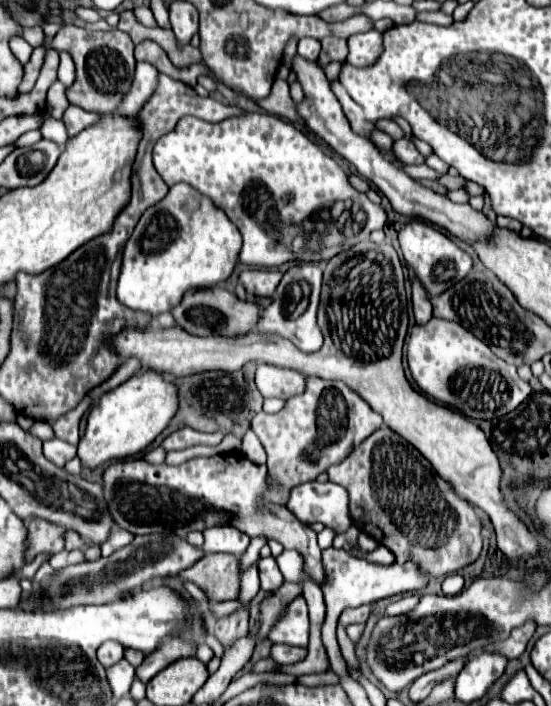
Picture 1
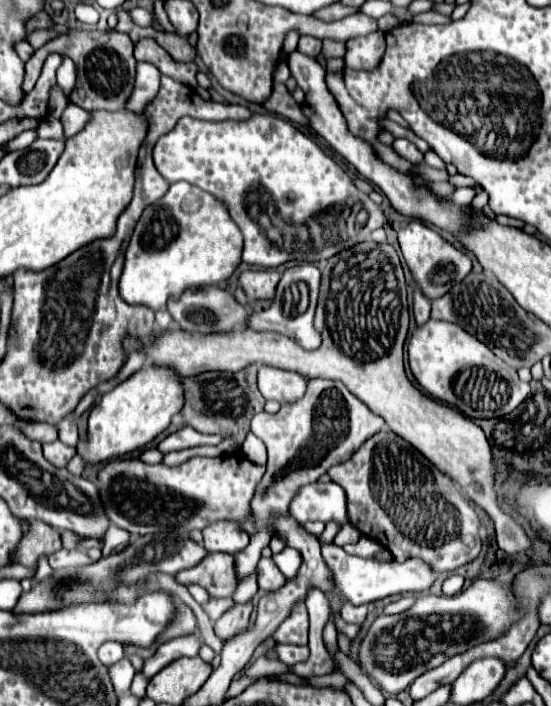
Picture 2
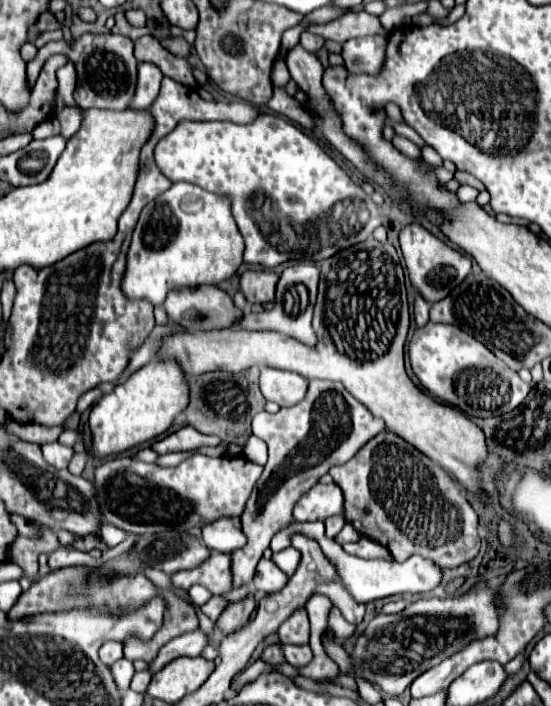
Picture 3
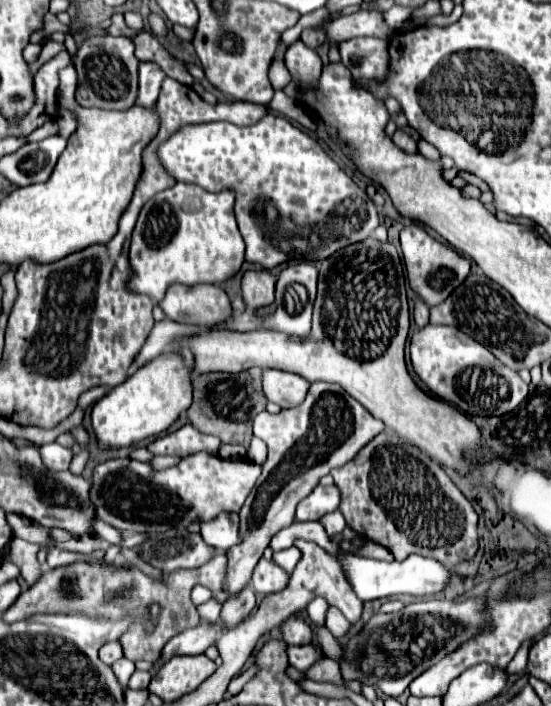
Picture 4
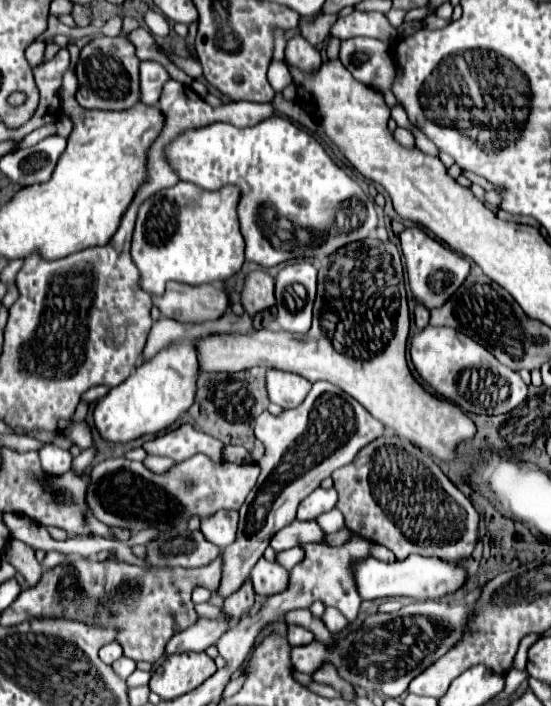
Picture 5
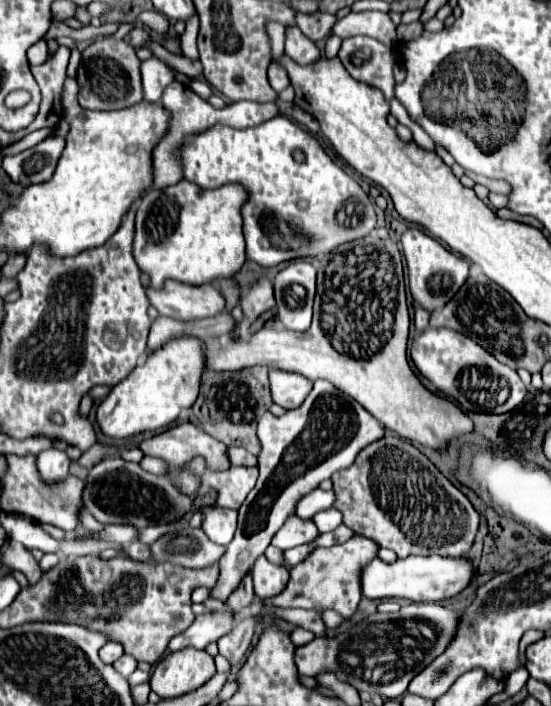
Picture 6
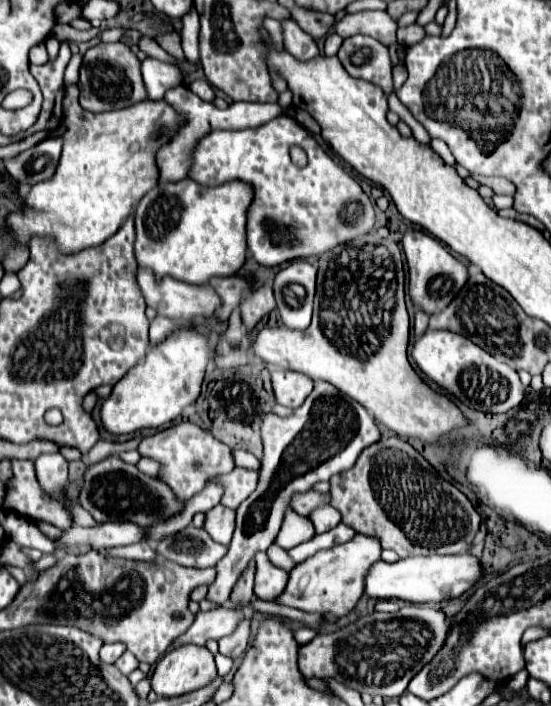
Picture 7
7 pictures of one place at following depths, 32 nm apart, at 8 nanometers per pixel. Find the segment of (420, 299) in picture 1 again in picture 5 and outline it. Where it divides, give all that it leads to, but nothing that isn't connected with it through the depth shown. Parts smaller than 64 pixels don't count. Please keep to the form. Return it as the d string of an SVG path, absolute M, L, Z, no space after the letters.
M420 302L416 304L416 308L414 308L414 322L416 322L416 326L422 330L422 328L426 328L428 326L428 308L424 308Z

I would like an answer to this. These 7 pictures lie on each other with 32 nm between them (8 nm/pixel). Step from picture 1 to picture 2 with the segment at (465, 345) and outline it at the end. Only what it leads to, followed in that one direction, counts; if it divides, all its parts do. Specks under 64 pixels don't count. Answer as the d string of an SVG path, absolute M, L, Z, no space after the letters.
M428 320L428 324L414 328L408 342L408 362L422 390L458 408L468 418L500 418L512 412L530 394L530 384L522 382L514 368L452 322Z

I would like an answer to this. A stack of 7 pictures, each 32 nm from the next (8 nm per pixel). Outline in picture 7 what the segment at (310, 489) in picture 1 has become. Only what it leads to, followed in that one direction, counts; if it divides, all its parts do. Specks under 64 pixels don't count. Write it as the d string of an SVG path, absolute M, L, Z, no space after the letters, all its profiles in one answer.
M312 490L312 492L306 492L306 494L296 494L294 500L292 500L292 508L294 508L300 516L308 518L316 508L330 504L330 500L332 500L332 498L330 498L330 492L328 492L328 494L322 494L322 492Z

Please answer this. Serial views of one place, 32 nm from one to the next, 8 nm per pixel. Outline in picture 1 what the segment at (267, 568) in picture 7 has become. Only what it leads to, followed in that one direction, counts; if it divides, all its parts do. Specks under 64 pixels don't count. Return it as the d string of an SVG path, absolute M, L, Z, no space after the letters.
M260 558L258 562L258 570L260 570L260 588L266 592L274 592L284 584L282 572L278 570L276 560L270 558Z

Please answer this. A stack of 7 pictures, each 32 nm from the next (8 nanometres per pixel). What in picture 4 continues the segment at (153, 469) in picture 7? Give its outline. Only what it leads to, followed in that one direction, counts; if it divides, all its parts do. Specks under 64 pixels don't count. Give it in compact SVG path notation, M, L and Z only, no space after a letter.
M154 456L154 460L150 462L156 470L162 470L162 468L170 468L170 466L176 466L180 462L180 456Z

